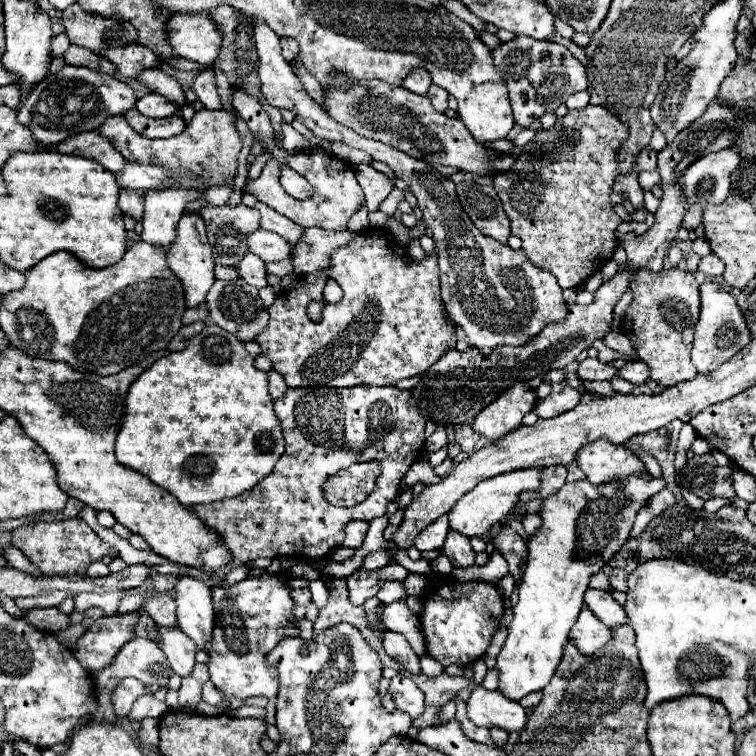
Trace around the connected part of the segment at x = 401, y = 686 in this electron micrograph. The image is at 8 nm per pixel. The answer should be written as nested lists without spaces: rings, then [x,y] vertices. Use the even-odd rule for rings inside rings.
[[[396,674],[390,680],[388,694],[392,696],[392,700],[400,712],[410,714],[412,718],[416,718],[424,712],[424,694],[408,676]]]

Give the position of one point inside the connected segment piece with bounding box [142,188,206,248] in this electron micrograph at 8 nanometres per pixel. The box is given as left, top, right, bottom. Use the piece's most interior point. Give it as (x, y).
(162, 208)

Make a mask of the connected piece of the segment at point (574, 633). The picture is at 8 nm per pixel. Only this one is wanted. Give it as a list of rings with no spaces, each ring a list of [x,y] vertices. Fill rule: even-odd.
[[[582,608],[576,624],[570,630],[570,642],[574,640],[580,654],[596,654],[610,642],[612,630],[604,626],[588,608]]]

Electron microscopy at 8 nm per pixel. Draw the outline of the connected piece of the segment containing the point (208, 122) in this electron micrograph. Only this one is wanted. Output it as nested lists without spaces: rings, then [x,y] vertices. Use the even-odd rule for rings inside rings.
[[[200,110],[194,114],[192,122],[186,126],[186,130],[174,138],[164,140],[152,140],[136,130],[132,130],[122,114],[106,118],[98,132],[106,136],[112,146],[128,160],[128,162],[144,162],[144,164],[156,164],[172,174],[176,174],[176,180],[172,180],[170,186],[160,188],[192,188],[196,186],[212,186],[212,184],[232,184],[232,178],[236,176],[238,168],[238,154],[242,148],[242,140],[236,132],[234,116],[226,110]]]

